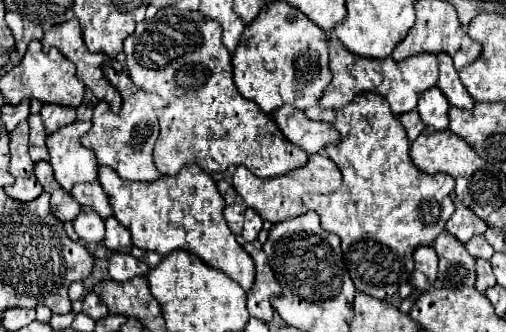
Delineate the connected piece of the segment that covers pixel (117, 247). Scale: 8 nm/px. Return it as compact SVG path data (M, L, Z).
M108 217L106 219L106 235L104 235L104 245L110 251L124 251L132 245L130 241L130 233L124 225L120 225L120 221L116 217Z

